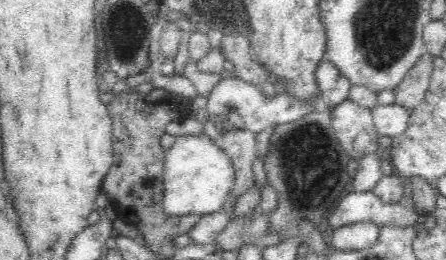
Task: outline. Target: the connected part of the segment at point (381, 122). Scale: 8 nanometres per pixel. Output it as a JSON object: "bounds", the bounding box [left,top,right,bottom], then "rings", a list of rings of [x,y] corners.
{"bounds":[372,103,409,137],"rings":[[[397,103],[375,105],[372,110],[373,123],[379,134],[394,137],[401,134],[409,122],[409,110]]]}

